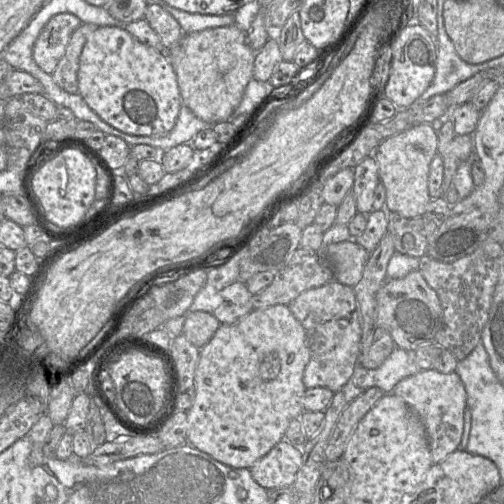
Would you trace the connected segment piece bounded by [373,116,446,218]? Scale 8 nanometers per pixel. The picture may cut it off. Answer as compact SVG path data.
M446 116L431 124L414 124L409 129L384 139L373 153L379 167L379 177L386 191L385 208L405 218L420 217L431 198L428 192L430 163L437 154L438 131Z

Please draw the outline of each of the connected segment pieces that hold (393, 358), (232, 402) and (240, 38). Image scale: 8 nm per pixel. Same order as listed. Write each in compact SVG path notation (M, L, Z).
M395 347L382 365L374 370L374 386L384 393L392 393L398 382L421 371L414 361L414 353Z
M287 305L255 309L235 324L220 324L212 339L200 349L200 356L194 376L195 400L192 407L186 411L187 442L226 466L231 468L251 468L258 460L268 454L276 444L285 439L285 433L290 422L295 418L301 417L304 412L303 400L306 387L303 383L303 375L309 360L310 350L307 345L305 329L294 317Z
M234 24L207 28L184 34L178 43L166 50L170 51L169 60L177 77L182 104L208 125L229 121L243 98L246 86L253 78L256 52L249 46L246 32Z

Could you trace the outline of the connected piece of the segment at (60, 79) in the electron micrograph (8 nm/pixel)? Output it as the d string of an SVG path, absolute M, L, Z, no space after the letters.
M80 24L72 33L63 57L51 73L53 81L68 93L78 93L77 72L79 58L87 38L96 27L95 24Z

